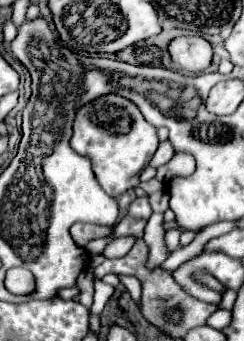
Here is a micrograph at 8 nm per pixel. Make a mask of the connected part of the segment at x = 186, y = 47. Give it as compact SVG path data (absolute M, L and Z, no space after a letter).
M182 36L170 42L168 52L186 72L202 72L212 62L212 44L202 36Z

